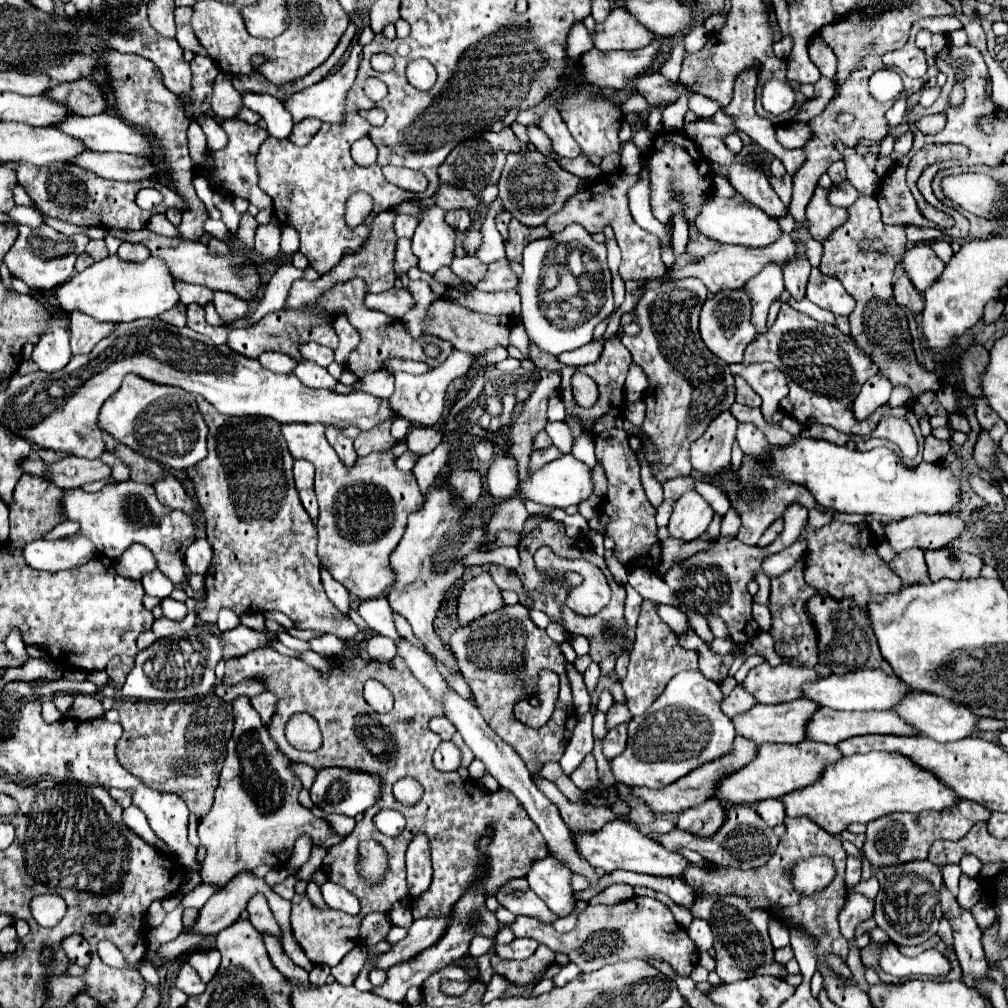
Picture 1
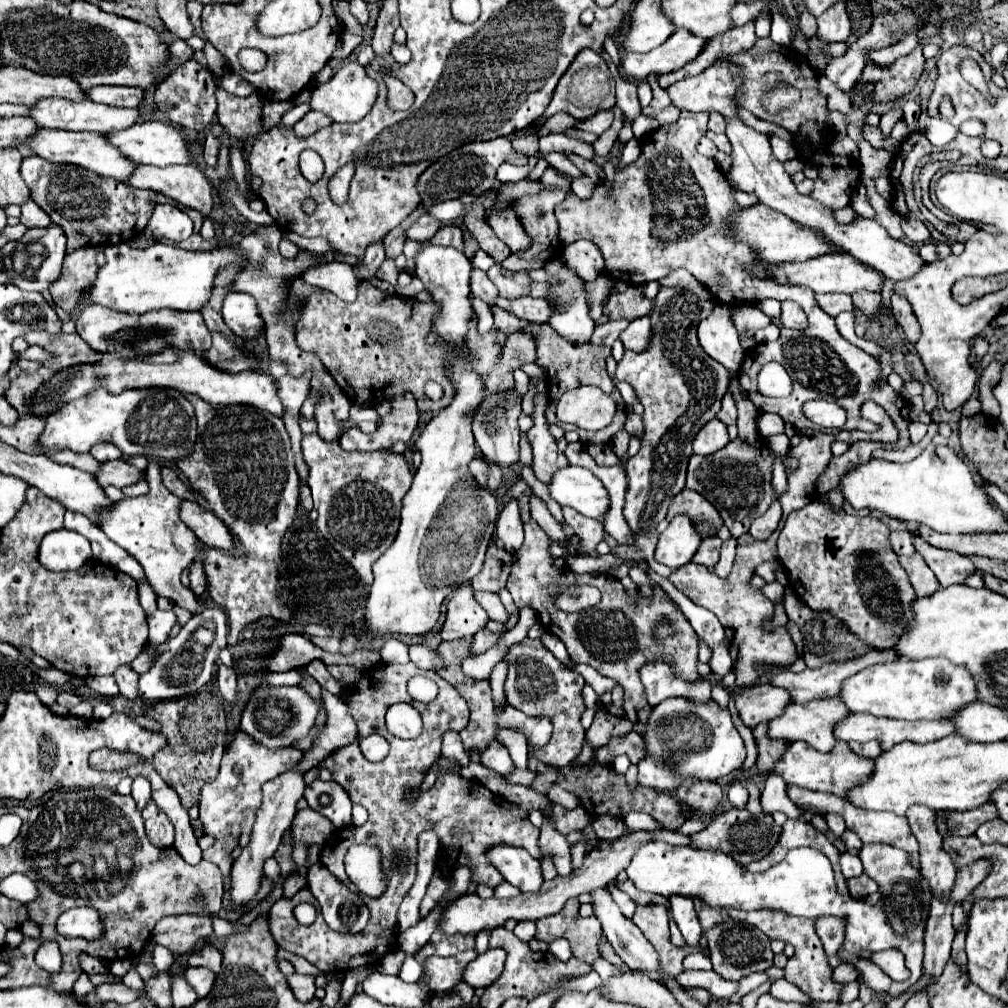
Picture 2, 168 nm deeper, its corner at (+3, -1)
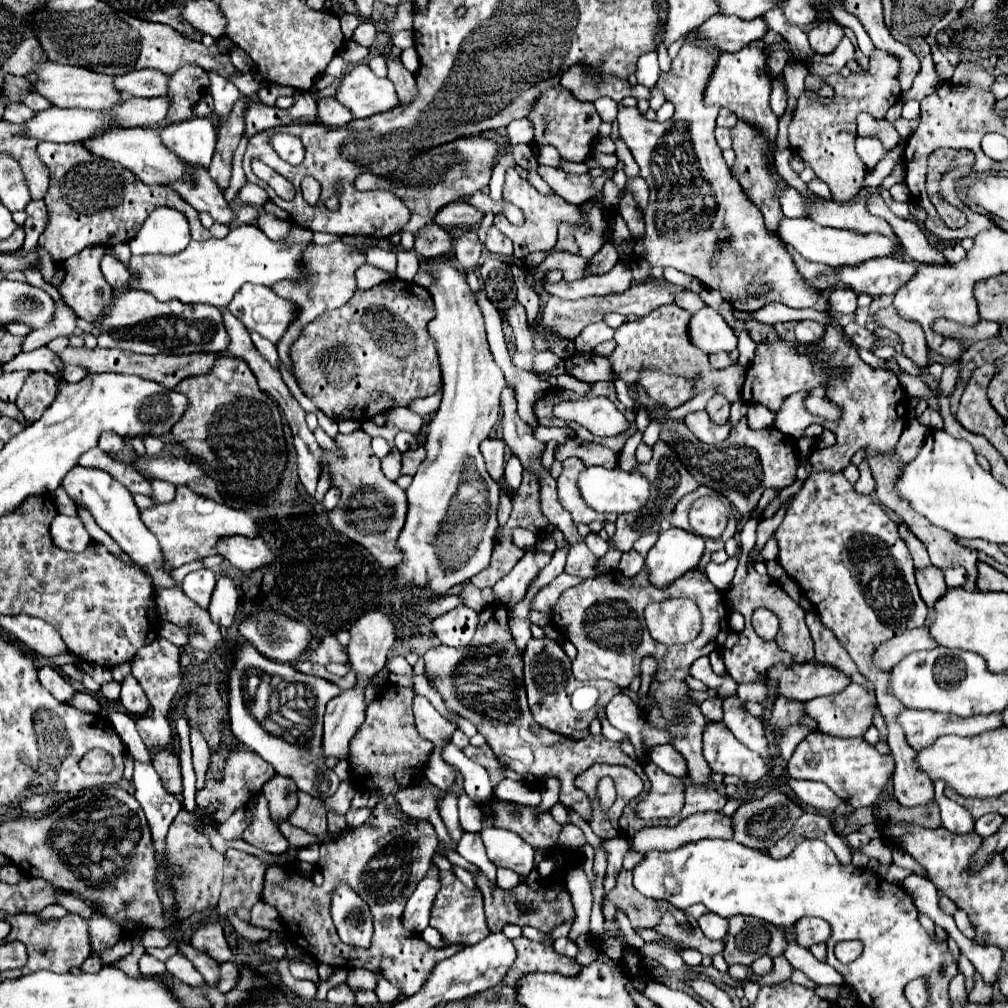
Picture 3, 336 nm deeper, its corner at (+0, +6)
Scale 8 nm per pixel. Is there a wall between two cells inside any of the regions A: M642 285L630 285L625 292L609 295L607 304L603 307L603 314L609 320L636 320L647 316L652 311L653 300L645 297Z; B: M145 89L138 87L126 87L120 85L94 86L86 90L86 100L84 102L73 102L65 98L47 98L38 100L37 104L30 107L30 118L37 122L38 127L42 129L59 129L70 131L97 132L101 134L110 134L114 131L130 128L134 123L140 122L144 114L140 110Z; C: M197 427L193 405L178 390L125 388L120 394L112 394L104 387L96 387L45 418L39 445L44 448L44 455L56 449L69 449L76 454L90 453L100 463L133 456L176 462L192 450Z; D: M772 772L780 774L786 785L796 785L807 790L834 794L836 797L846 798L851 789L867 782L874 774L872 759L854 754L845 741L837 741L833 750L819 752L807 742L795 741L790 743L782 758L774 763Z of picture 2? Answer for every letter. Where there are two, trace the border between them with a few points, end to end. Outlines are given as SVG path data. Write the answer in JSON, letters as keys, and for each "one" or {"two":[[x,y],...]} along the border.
{"A":"one","B":{"two":[[86,99],[92,99],[95,102],[109,105],[139,108]]},"C":{"two":[[90,452],[90,448],[95,443],[110,441],[125,457]]},"D":"one"}

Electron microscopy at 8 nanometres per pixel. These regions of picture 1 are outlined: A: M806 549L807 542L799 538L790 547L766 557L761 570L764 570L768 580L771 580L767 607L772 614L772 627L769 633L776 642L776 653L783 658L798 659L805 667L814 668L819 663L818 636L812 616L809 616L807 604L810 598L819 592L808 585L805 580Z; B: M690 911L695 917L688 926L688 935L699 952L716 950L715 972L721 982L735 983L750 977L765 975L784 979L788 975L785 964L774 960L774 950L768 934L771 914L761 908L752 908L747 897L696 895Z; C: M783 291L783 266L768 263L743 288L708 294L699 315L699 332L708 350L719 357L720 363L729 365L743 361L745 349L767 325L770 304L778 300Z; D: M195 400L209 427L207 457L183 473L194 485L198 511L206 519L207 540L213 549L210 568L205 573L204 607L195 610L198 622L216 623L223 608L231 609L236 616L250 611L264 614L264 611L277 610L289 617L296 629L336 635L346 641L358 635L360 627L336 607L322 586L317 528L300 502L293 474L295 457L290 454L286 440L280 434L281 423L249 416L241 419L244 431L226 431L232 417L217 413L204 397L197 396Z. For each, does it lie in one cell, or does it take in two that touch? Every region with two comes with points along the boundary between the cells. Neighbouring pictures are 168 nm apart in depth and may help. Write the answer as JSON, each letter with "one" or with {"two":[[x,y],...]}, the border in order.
{"A":{"two":[[803,556],[788,570],[776,575],[771,580]]},"B":{"two":[[695,918],[703,919],[711,928],[713,946]]},"C":{"two":[[746,286],[746,292],[751,298],[751,321],[757,333]]},"D":"one"}

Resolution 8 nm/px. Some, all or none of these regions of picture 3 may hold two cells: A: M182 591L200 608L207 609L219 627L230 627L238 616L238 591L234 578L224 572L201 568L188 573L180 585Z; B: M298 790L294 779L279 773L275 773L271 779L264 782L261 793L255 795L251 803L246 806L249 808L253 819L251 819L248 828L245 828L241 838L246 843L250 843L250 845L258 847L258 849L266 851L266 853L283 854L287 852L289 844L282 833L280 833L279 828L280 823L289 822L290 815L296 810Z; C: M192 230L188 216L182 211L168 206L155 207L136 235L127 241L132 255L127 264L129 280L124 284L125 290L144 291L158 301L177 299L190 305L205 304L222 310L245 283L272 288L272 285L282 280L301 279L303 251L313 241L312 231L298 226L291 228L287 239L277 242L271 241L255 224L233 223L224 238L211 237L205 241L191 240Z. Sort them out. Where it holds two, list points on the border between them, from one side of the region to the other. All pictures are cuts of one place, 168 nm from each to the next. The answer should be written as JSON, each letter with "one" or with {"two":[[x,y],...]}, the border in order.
{"A":{"two":[[218,573],[213,591],[207,608]]},"B":{"two":[[260,794],[267,803],[271,822],[278,828]]},"C":{"two":[[190,239],[187,245],[176,254],[147,253],[132,255]]}}

